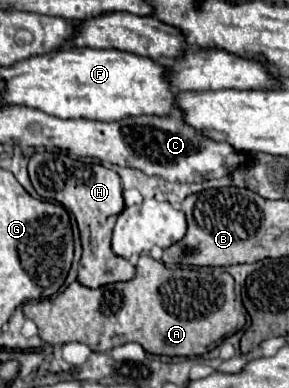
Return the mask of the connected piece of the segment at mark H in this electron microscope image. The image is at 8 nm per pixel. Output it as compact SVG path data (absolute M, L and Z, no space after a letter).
M42 151L42 153L32 155L28 163L28 173L30 173L30 181L34 189L38 191L42 199L58 201L76 217L82 249L84 249L80 267L78 267L78 281L92 289L108 285L108 283L130 281L136 273L134 267L124 257L118 257L110 247L110 235L116 223L116 215L120 215L120 211L124 209L122 185L116 171L106 169L100 163L88 165L78 159L70 159L64 153Z

